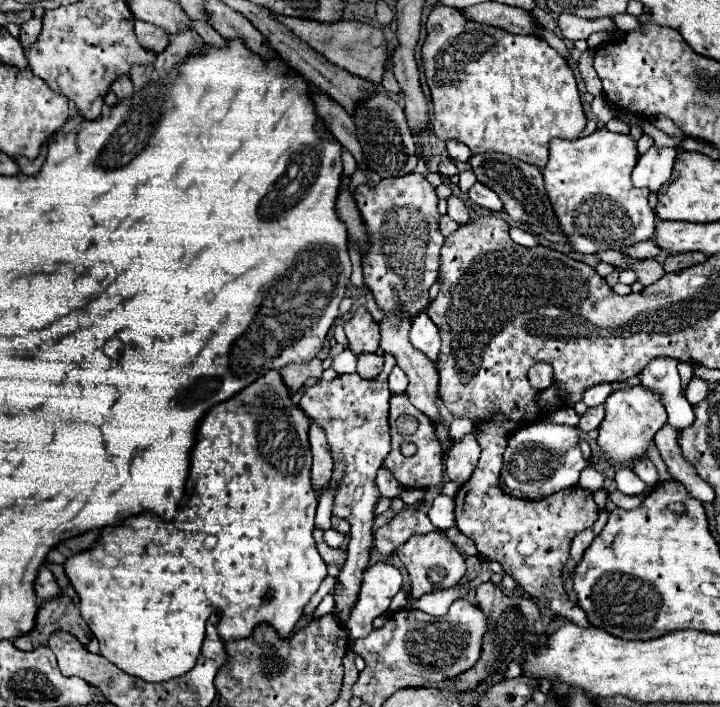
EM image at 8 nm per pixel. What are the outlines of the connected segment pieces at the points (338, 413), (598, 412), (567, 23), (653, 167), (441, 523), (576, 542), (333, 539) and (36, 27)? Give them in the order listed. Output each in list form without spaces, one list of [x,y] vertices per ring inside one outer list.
[[[386,356],[384,370],[380,376],[372,380],[364,380],[358,374],[340,374],[332,382],[318,380],[312,388],[308,388],[300,400],[300,408],[326,432],[326,440],[330,446],[332,462],[344,464],[342,480],[334,490],[332,514],[350,522],[350,544],[348,544],[348,560],[338,574],[338,584],[342,588],[334,590],[336,608],[334,614],[340,622],[350,618],[350,610],[356,602],[362,572],[368,564],[368,554],[372,548],[372,522],[376,502],[380,498],[380,490],[376,488],[376,472],[382,466],[386,454],[390,452],[390,436],[388,436],[388,374],[394,368],[394,356]]]
[[[594,406],[594,408],[588,408],[582,416],[580,416],[580,428],[584,432],[590,432],[590,430],[596,430],[600,426],[600,422],[604,420],[604,408],[602,406]]]
[[[560,14],[558,26],[564,38],[576,42],[576,40],[588,40],[590,34],[596,32],[606,32],[608,36],[616,36],[618,28],[612,18],[602,18],[602,20],[584,20],[572,14]]]
[[[654,144],[638,158],[638,164],[632,172],[632,184],[638,188],[648,188],[650,192],[658,192],[670,180],[676,154],[676,148],[658,148]]]
[[[438,494],[434,498],[434,504],[428,512],[432,524],[438,528],[438,530],[446,530],[452,526],[452,510],[454,510],[454,498],[446,496],[446,494]]]
[[[586,528],[582,534],[574,536],[574,540],[572,540],[572,548],[570,548],[570,556],[572,556],[576,562],[582,558],[584,550],[592,544],[594,536],[596,536],[596,528]]]
[[[330,528],[330,530],[326,530],[326,532],[324,532],[324,540],[326,540],[326,544],[328,544],[328,546],[332,546],[332,548],[340,548],[340,546],[346,542],[346,536]]]
[[[32,18],[20,26],[20,42],[26,50],[38,42],[38,36],[40,36],[40,20],[38,18]]]

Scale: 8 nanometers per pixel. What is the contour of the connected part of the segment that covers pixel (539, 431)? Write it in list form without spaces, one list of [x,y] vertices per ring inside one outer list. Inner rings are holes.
[[[540,422],[520,428],[516,436],[508,440],[504,452],[504,468],[500,480],[506,486],[508,494],[526,500],[540,500],[558,490],[574,486],[580,478],[582,468],[588,464],[586,458],[582,456],[578,440],[580,436],[574,426]]]

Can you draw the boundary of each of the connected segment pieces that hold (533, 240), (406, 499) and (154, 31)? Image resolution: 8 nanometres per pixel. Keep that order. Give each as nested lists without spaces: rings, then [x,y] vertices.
[[[512,226],[512,228],[510,228],[510,238],[514,238],[518,244],[522,244],[522,246],[530,246],[530,248],[540,244],[538,238],[536,238],[532,232],[526,232],[526,230],[518,228],[518,226]]]
[[[428,488],[423,489],[403,489],[402,493],[399,495],[399,498],[406,504],[406,505],[413,505],[419,501],[421,501]]]
[[[136,20],[136,36],[144,48],[154,52],[162,52],[168,46],[168,34],[162,28],[142,20]]]

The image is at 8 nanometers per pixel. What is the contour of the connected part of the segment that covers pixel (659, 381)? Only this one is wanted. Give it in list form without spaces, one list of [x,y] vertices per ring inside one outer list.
[[[654,358],[650,360],[650,364],[640,372],[640,384],[658,394],[666,412],[668,412],[668,422],[678,430],[690,426],[694,422],[694,412],[690,402],[684,396],[682,390],[682,380],[678,376],[676,370],[678,362],[670,360],[670,358]]]

